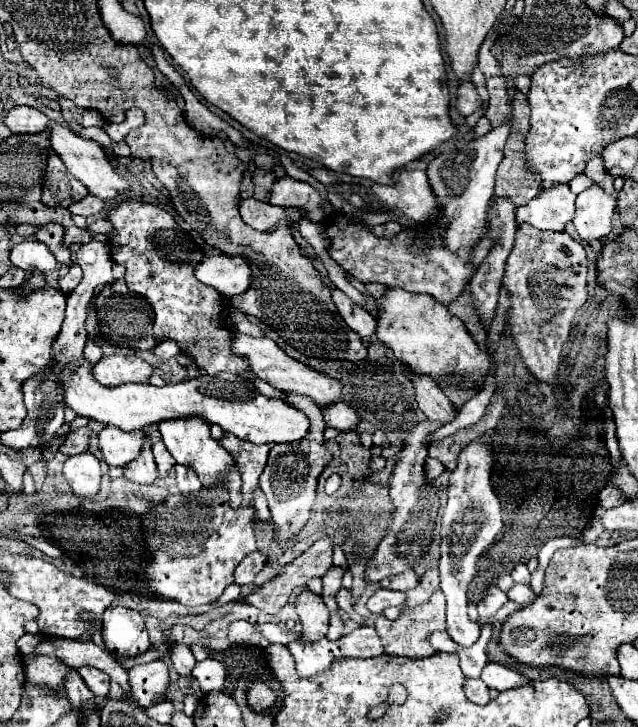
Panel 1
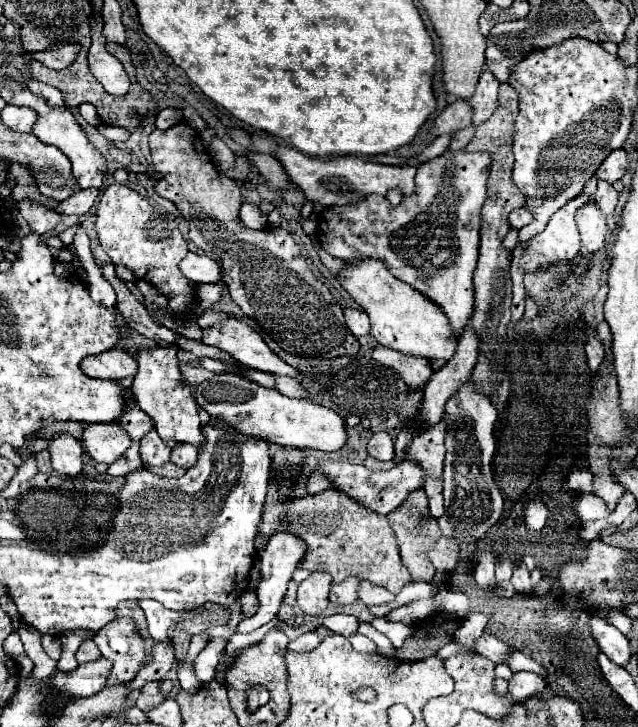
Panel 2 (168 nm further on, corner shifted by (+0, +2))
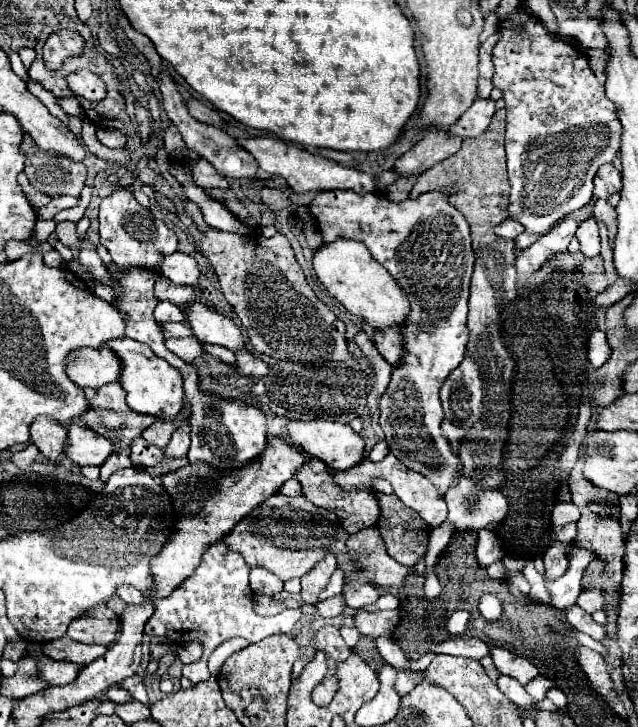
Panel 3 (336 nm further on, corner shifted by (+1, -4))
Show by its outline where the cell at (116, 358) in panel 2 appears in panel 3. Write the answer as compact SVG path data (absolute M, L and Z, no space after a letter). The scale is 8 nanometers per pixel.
M82 348L70 356L66 370L72 382L80 388L98 388L110 382L118 382L122 374L122 362L110 348Z

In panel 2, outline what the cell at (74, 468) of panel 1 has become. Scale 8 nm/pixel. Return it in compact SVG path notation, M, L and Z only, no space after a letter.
M57 432L49 442L49 454L51 454L51 466L61 476L77 476L83 468L83 446L77 438L73 438L67 432Z

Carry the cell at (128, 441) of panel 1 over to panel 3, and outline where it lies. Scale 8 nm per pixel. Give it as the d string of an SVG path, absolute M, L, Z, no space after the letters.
M78 422L68 426L66 456L78 466L102 466L114 448L116 444L110 438L100 436L94 430L86 430L86 426L80 426Z

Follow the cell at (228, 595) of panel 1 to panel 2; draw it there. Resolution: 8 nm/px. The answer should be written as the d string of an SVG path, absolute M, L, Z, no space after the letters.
M141 598L139 606L145 612L147 626L149 626L151 638L155 642L167 642L167 628L171 624L177 624L179 620L195 618L195 616L201 614L201 610L195 610L195 612L173 612L173 610L163 608L159 602L155 602L151 598Z

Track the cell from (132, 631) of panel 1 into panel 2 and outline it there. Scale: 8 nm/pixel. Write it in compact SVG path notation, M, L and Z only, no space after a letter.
M119 618L105 624L93 638L101 654L113 662L107 686L123 684L135 678L135 674L147 664L145 640L135 632L131 618Z

